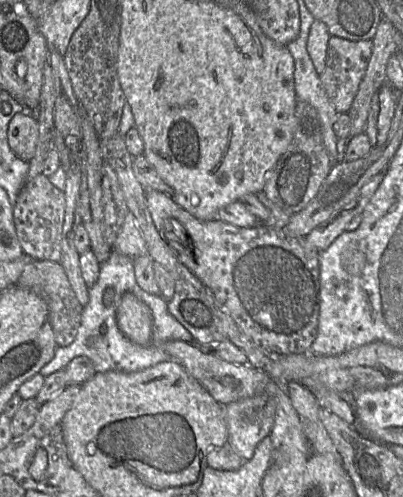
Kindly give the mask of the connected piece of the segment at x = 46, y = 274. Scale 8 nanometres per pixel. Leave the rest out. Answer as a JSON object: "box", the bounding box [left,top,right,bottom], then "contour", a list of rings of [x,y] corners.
{"box":[16,260,84,347],"contour":[[[33,260],[25,266],[16,285],[30,290],[45,301],[57,346],[65,347],[71,344],[78,332],[84,307],[71,288],[63,266],[52,260]]]}

